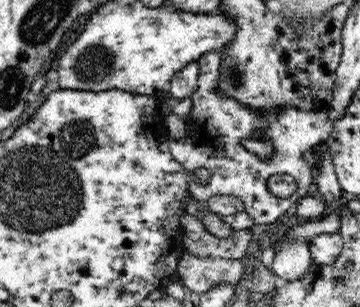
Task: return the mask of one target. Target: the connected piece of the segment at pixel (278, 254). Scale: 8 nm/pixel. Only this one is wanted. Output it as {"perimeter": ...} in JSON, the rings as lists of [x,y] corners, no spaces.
{"perimeter":[[[284,237],[284,240],[276,240],[272,247],[275,250],[272,271],[277,274],[280,283],[305,277],[312,261],[308,242],[292,241]]]}

